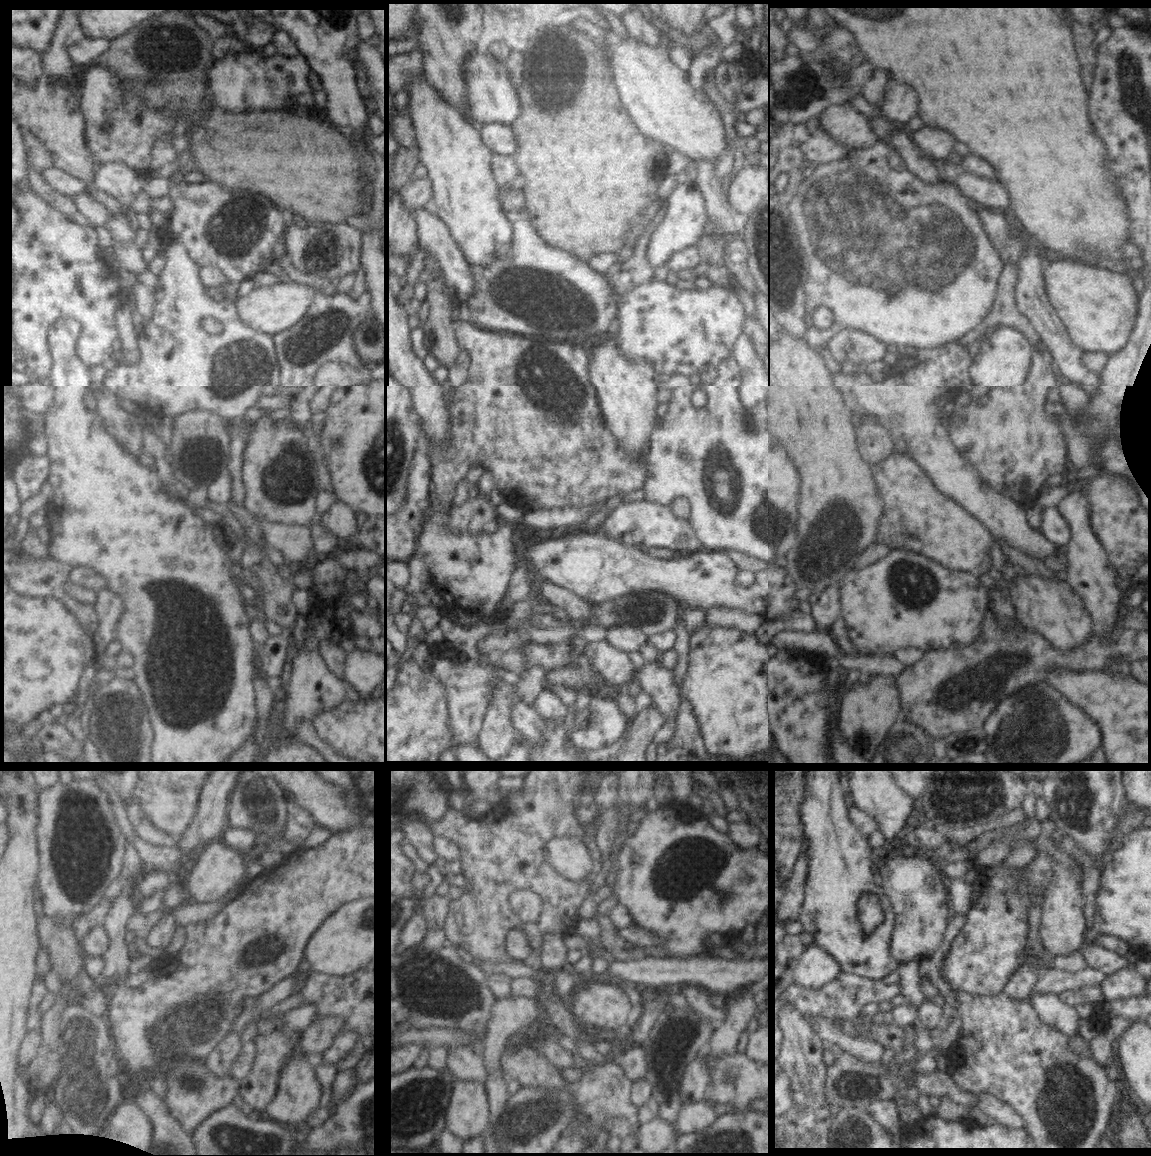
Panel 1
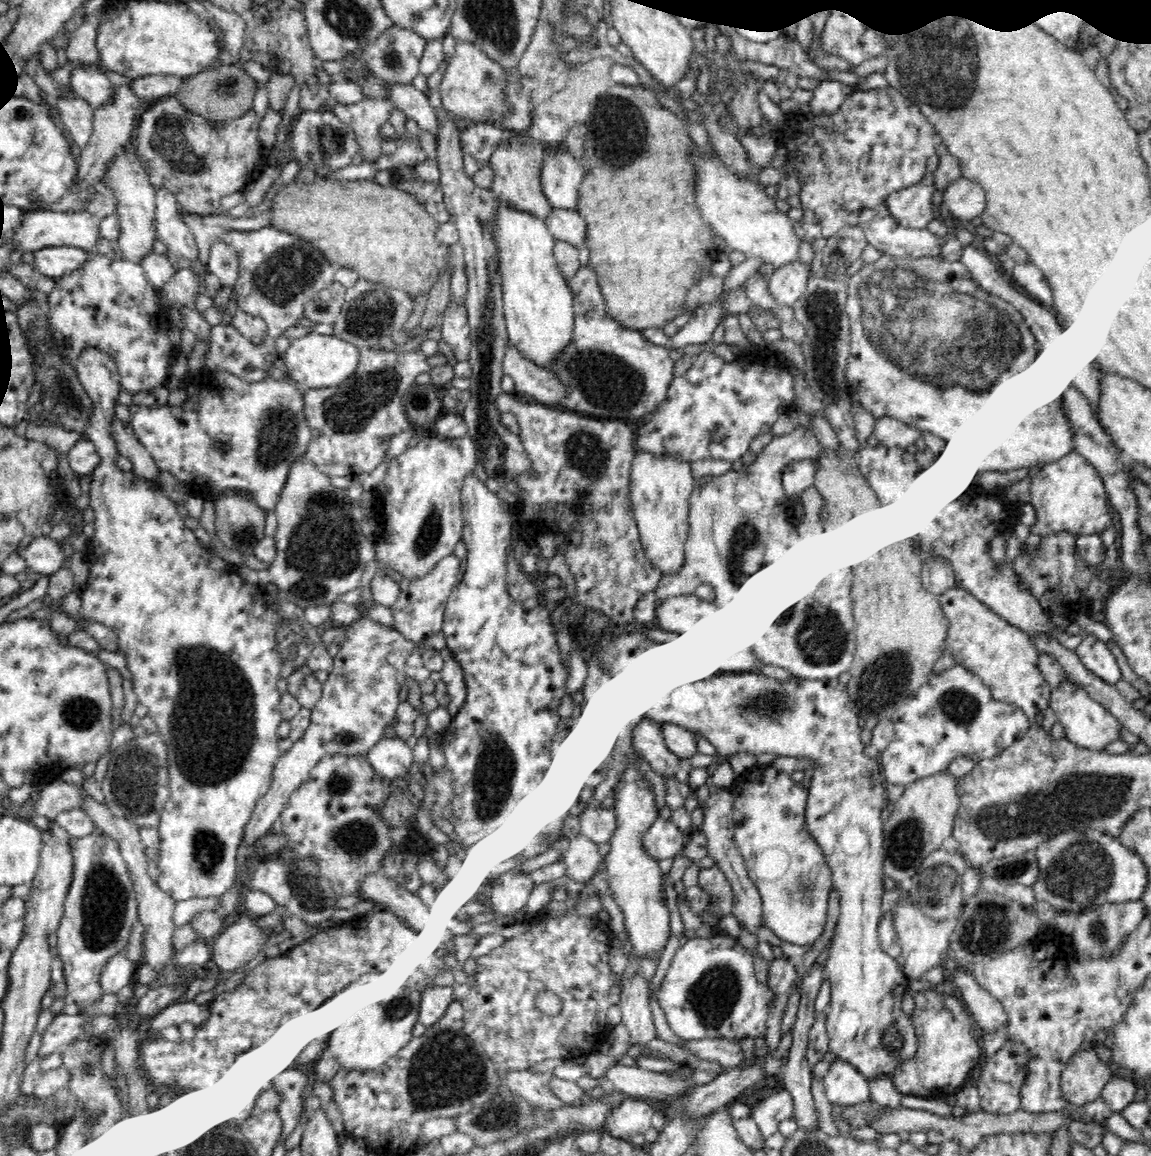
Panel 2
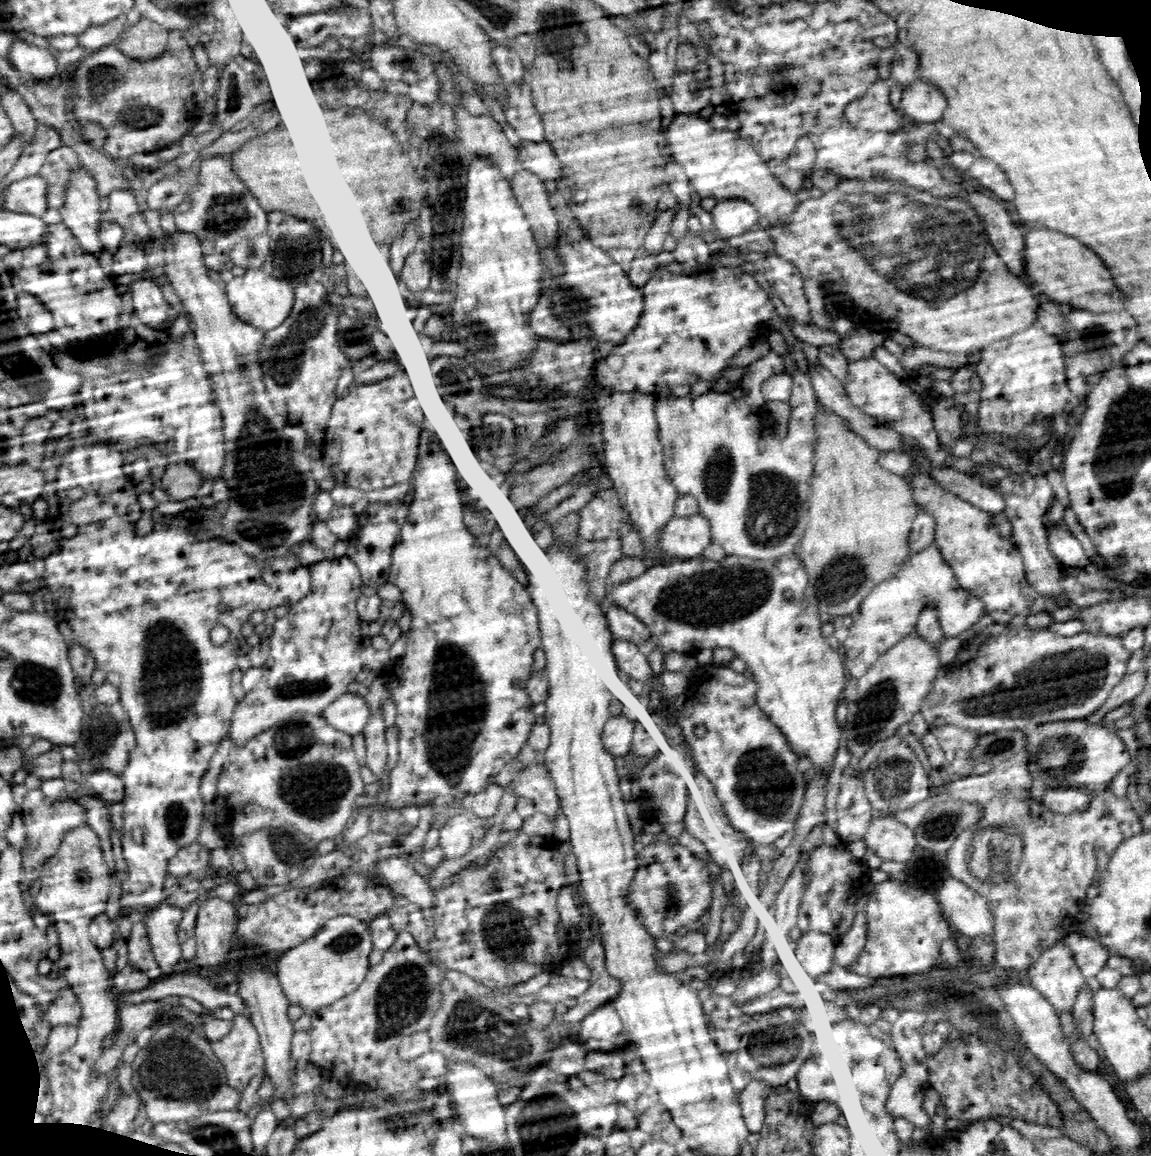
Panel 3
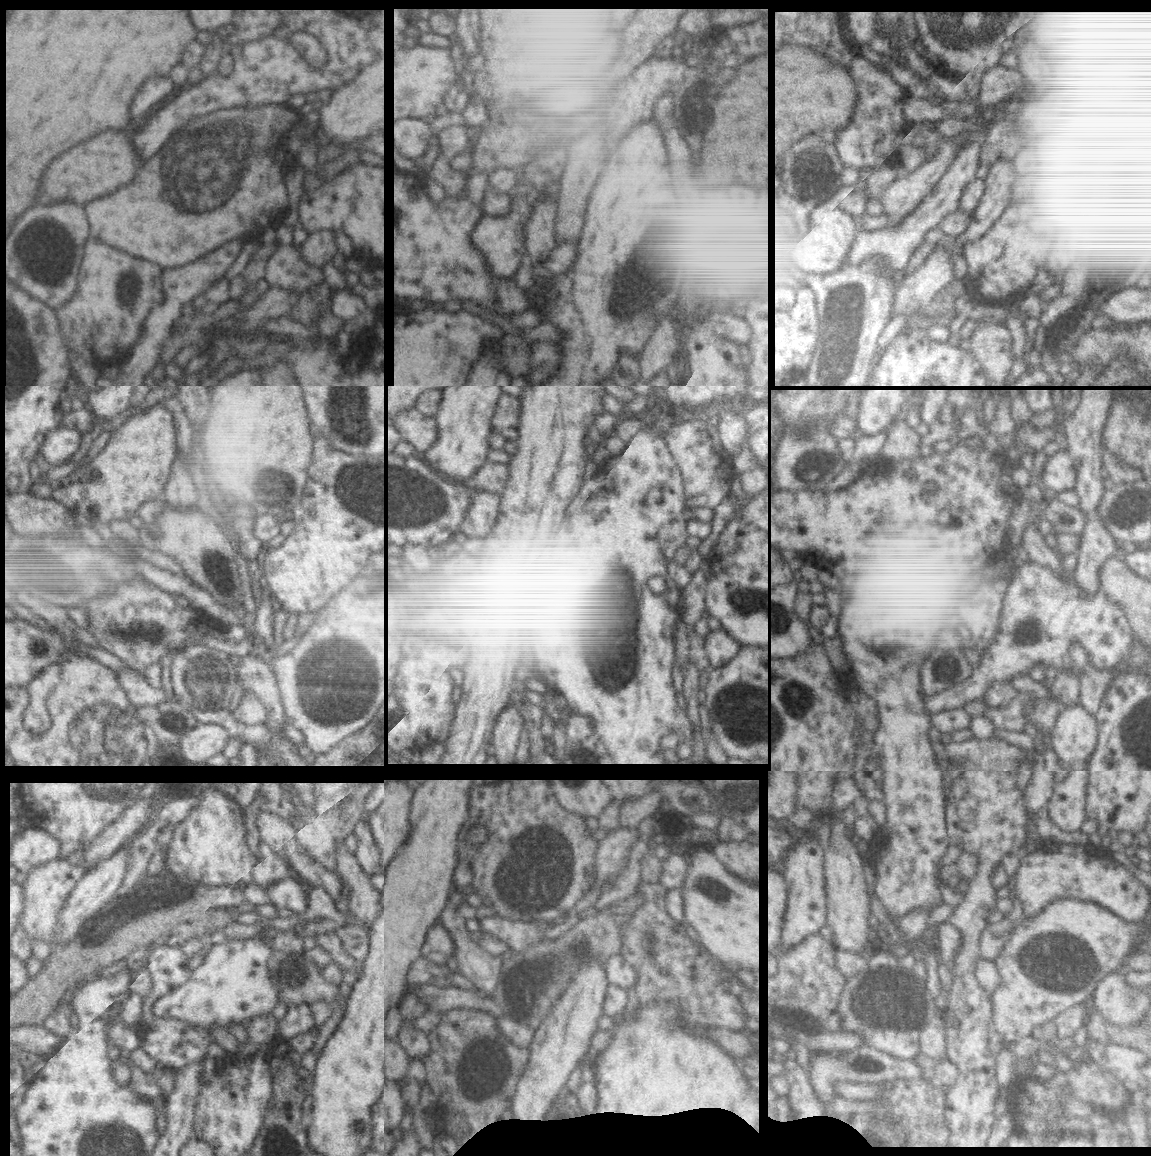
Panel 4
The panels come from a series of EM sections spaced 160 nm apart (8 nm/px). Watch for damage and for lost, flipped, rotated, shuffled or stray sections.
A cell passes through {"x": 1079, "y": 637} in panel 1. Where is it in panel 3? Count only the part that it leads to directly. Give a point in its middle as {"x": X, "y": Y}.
{"x": 1026, "y": 514}

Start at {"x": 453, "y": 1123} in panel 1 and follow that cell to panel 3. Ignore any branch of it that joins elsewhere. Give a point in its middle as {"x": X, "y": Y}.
{"x": 447, "y": 1150}

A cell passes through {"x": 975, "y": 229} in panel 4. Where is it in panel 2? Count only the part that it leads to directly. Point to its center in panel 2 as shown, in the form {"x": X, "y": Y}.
{"x": 136, "y": 198}

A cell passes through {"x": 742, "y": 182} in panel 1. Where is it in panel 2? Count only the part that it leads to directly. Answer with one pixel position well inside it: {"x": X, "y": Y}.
{"x": 788, "y": 284}

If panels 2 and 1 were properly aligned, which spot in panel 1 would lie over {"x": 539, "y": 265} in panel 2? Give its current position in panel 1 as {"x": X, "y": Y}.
{"x": 484, "y": 194}

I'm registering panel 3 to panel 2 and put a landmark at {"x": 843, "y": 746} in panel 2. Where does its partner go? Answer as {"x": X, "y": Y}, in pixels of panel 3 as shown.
{"x": 798, "y": 631}

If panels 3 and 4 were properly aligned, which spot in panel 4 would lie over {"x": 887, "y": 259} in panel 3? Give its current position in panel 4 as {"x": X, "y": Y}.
{"x": 248, "y": 168}

